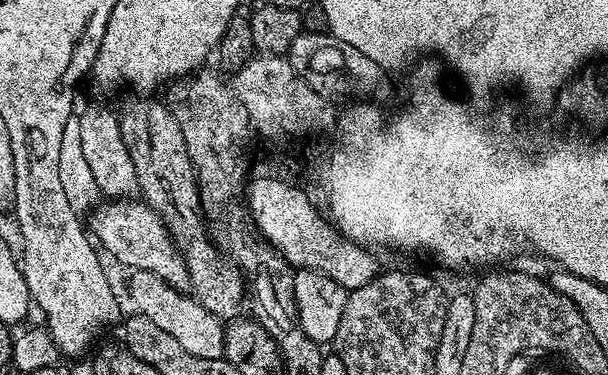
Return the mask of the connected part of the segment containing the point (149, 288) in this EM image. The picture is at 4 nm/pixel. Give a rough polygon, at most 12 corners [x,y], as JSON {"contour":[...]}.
{"contour":[[133,271],[136,314],[194,357],[225,354],[225,327],[192,294]]}

